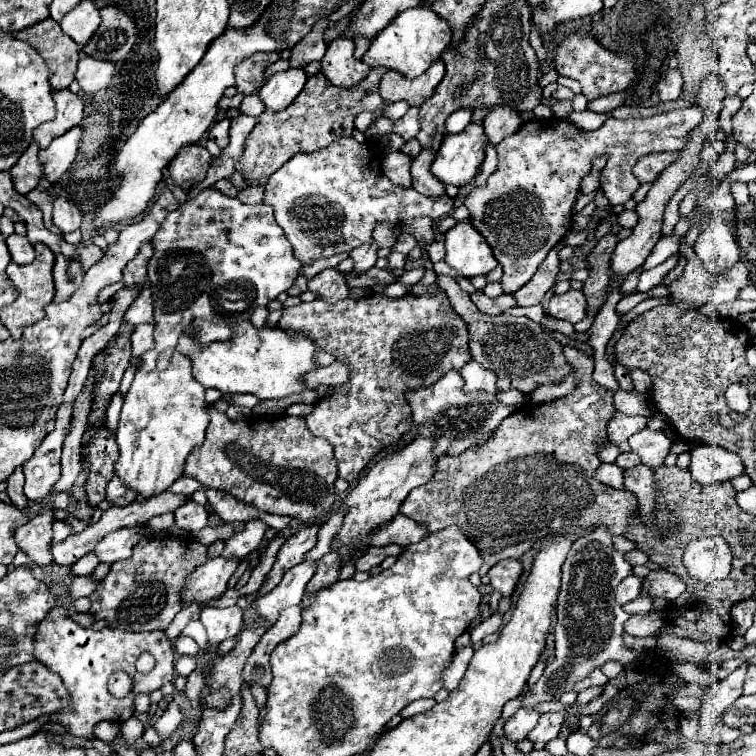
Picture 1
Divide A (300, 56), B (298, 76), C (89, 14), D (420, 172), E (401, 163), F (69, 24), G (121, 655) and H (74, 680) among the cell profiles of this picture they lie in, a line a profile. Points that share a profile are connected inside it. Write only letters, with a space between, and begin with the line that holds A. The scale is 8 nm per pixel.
A
B
C F
D
E
G H

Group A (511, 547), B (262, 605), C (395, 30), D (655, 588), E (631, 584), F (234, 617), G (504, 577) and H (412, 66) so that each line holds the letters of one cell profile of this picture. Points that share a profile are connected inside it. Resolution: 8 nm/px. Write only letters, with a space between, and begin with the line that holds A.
A
B
C H
D
E
F
G

